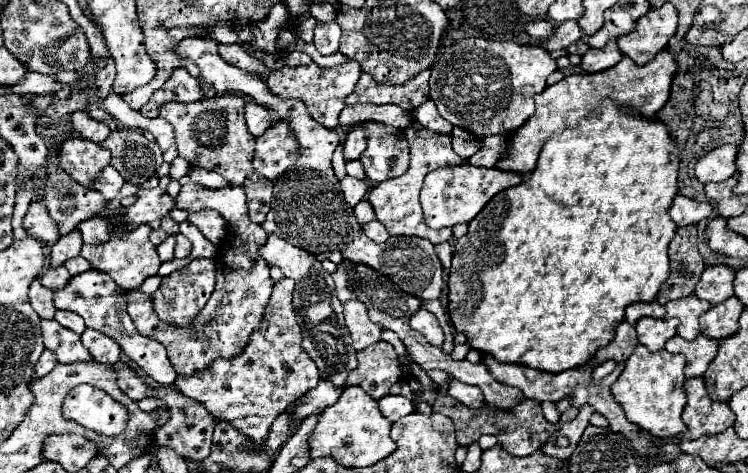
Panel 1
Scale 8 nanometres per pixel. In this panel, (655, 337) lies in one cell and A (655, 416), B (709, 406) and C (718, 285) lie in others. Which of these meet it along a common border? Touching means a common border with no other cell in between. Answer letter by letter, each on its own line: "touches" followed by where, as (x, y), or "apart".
A: touches (649, 349)
B: apart
C: apart

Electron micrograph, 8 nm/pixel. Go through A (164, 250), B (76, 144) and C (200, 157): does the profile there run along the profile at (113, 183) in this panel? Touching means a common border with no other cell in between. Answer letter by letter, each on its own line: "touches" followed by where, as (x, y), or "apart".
A: apart
B: touches (98, 174)
C: apart

